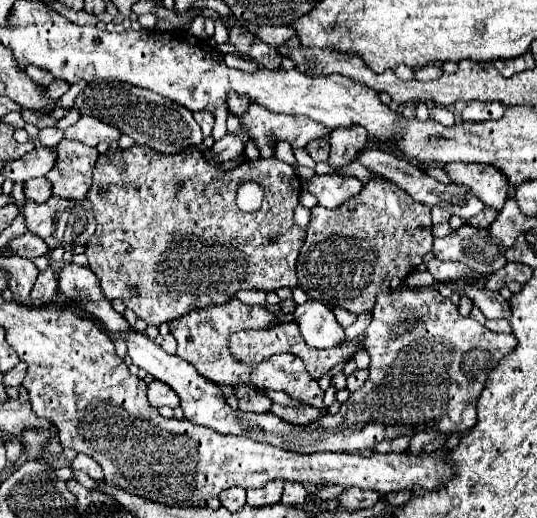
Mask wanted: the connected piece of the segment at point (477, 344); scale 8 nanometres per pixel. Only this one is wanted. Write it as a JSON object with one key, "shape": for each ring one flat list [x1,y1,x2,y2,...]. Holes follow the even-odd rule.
{"shape":[[65,264,59,272,59,294,61,294,61,306,69,308,69,310,77,310,81,314,89,314,95,320,99,320,105,330,109,334,119,334,125,338,127,342,127,354,133,360,133,364,137,368,143,368,145,372,149,372,155,380,165,382,167,386,171,386,179,398,181,398,181,408,185,412,185,418,197,426,207,426,213,428,215,432,221,434,243,434,255,442,265,442,283,450,291,450,291,452,299,452,299,454,311,454,311,452,349,452,355,454,359,450,367,450,373,448,375,444,379,444,385,438,397,438,397,436,405,436,405,434,415,434,421,430,441,430,445,434,453,434,453,432,469,432,475,422,477,422,477,400,481,396,481,390,489,378,489,372,497,366,497,362,511,354,517,346,517,338,513,334,495,334,491,330,487,330,485,326,481,326,477,320,473,318,463,318,457,312,457,306,449,300,443,298,439,294,437,288,421,288,421,290,393,290,393,292,383,292,377,296,377,304,373,308,373,320,365,330,365,340,363,346,371,356,371,364,369,364,369,378,367,382,349,396,347,402,341,404,341,410,337,414,323,414,319,420,315,420,313,424,303,424,303,426,295,426,291,422,281,420,279,416,265,412,265,414,249,414,249,412,241,412,241,410,233,410,227,402,225,396,221,392,221,388,217,384,213,384,211,380,205,380,195,368,193,364,187,364,185,360,181,360,179,356,167,354,157,342,153,342,151,338,147,338,141,332,135,332,127,320,123,318,123,314,115,312,111,302,103,296,103,290,99,286,97,276,91,272,91,268,85,266,77,266,77,264],[401,322,409,322,411,326,393,338,393,326,401,324]]}

